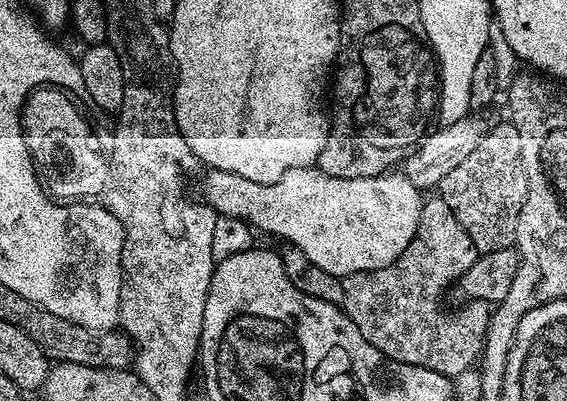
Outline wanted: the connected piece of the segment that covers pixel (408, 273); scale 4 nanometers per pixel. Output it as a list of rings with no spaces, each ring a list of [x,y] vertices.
[[[439,197],[425,198],[418,229],[410,245],[406,245],[406,249],[398,257],[398,261],[386,265],[386,269],[343,276],[342,310],[348,314],[350,321],[354,321],[354,325],[358,325],[358,333],[362,333],[362,337],[366,337],[366,341],[370,341],[374,349],[381,351],[393,363],[418,365],[434,373],[457,377],[456,375],[462,374],[471,363],[473,366],[479,360],[488,322],[492,316],[492,307],[486,300],[473,299],[465,302],[465,307],[447,315],[440,308],[440,298],[448,286],[452,287],[460,276],[474,265],[477,256],[474,241],[470,241],[470,233],[466,233],[466,229],[458,225],[458,217],[454,217],[450,205],[446,205],[446,201]]]

